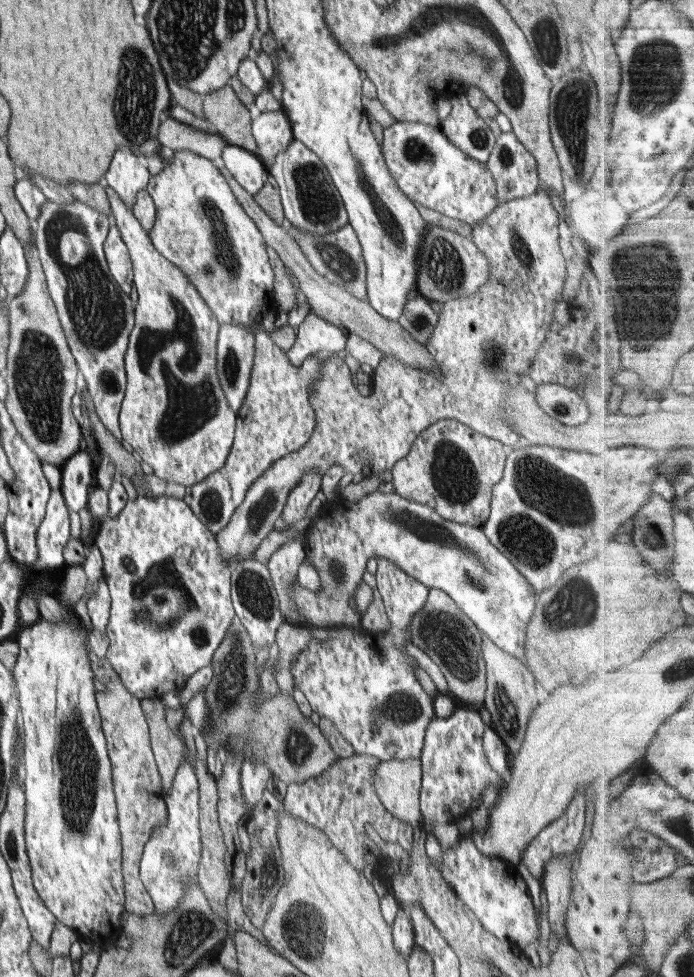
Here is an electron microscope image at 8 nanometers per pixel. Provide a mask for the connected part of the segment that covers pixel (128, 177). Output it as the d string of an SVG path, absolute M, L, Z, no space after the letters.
M118 146L105 172L103 183L110 186L132 211L136 194L140 190L147 190L150 177L151 174L142 156L132 154L130 148Z

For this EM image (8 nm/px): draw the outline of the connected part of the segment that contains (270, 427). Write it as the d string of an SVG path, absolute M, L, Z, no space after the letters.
M260 323L260 331L255 334L255 358L250 374L250 386L242 407L236 414L234 442L221 470L210 474L204 480L192 486L185 487L184 502L194 511L194 514L208 526L213 533L220 532L230 521L230 517L242 501L252 483L276 461L298 448L302 448L315 429L314 408L311 404L313 394L312 384L321 377L321 367L325 360L314 358L310 354L301 366L293 366L286 357L285 350L280 349L272 340L270 332L265 331Z

